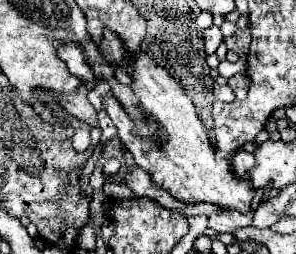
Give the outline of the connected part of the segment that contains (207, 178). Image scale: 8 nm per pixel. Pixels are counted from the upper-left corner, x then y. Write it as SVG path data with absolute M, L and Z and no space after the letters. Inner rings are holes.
M104 35L104 43L100 43L98 51L108 61L120 65L126 71L132 71L132 79L134 79L132 91L140 99L142 111L146 115L152 115L168 133L168 141L164 145L156 145L154 139L136 139L136 135L132 135L132 121L128 119L128 115L124 115L120 103L116 103L116 99L112 99L112 95L108 93L104 97L104 109L114 121L118 129L118 137L132 153L136 165L148 171L154 183L158 183L166 191L172 191L172 195L182 203L212 203L220 209L228 209L228 211L236 209L240 213L248 213L250 201L254 197L250 183L246 179L236 177L228 159L216 157L216 151L208 139L208 131L198 119L196 107L190 101L190 97L184 93L180 83L174 77L170 77L170 73L164 67L156 65L148 53L140 51L132 59L128 59L116 35Z

